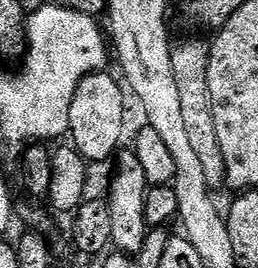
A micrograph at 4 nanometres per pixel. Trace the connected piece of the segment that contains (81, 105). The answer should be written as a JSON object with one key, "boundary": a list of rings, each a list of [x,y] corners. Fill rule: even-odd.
{"boundary":[[[93,72],[87,75],[75,91],[75,99],[71,102],[69,136],[73,147],[90,163],[111,160],[123,142],[123,86],[109,72]]]}

